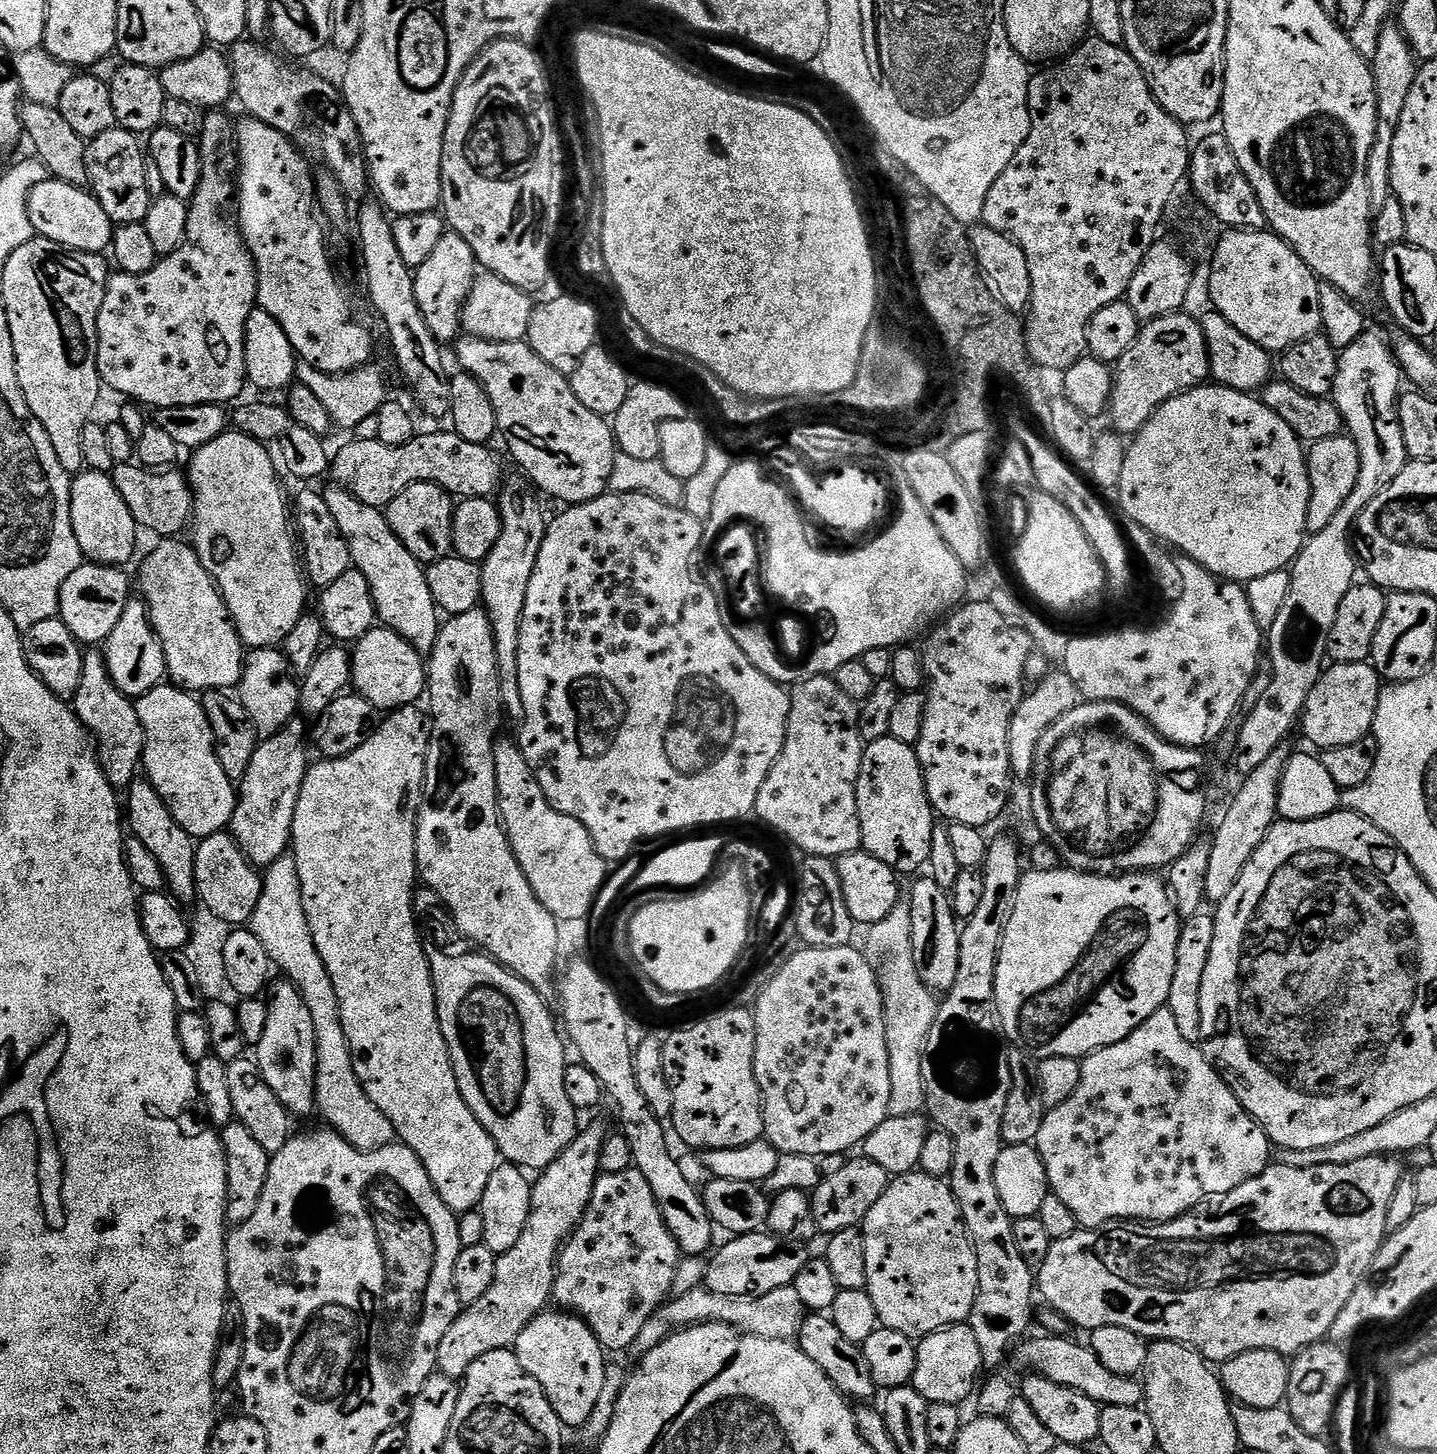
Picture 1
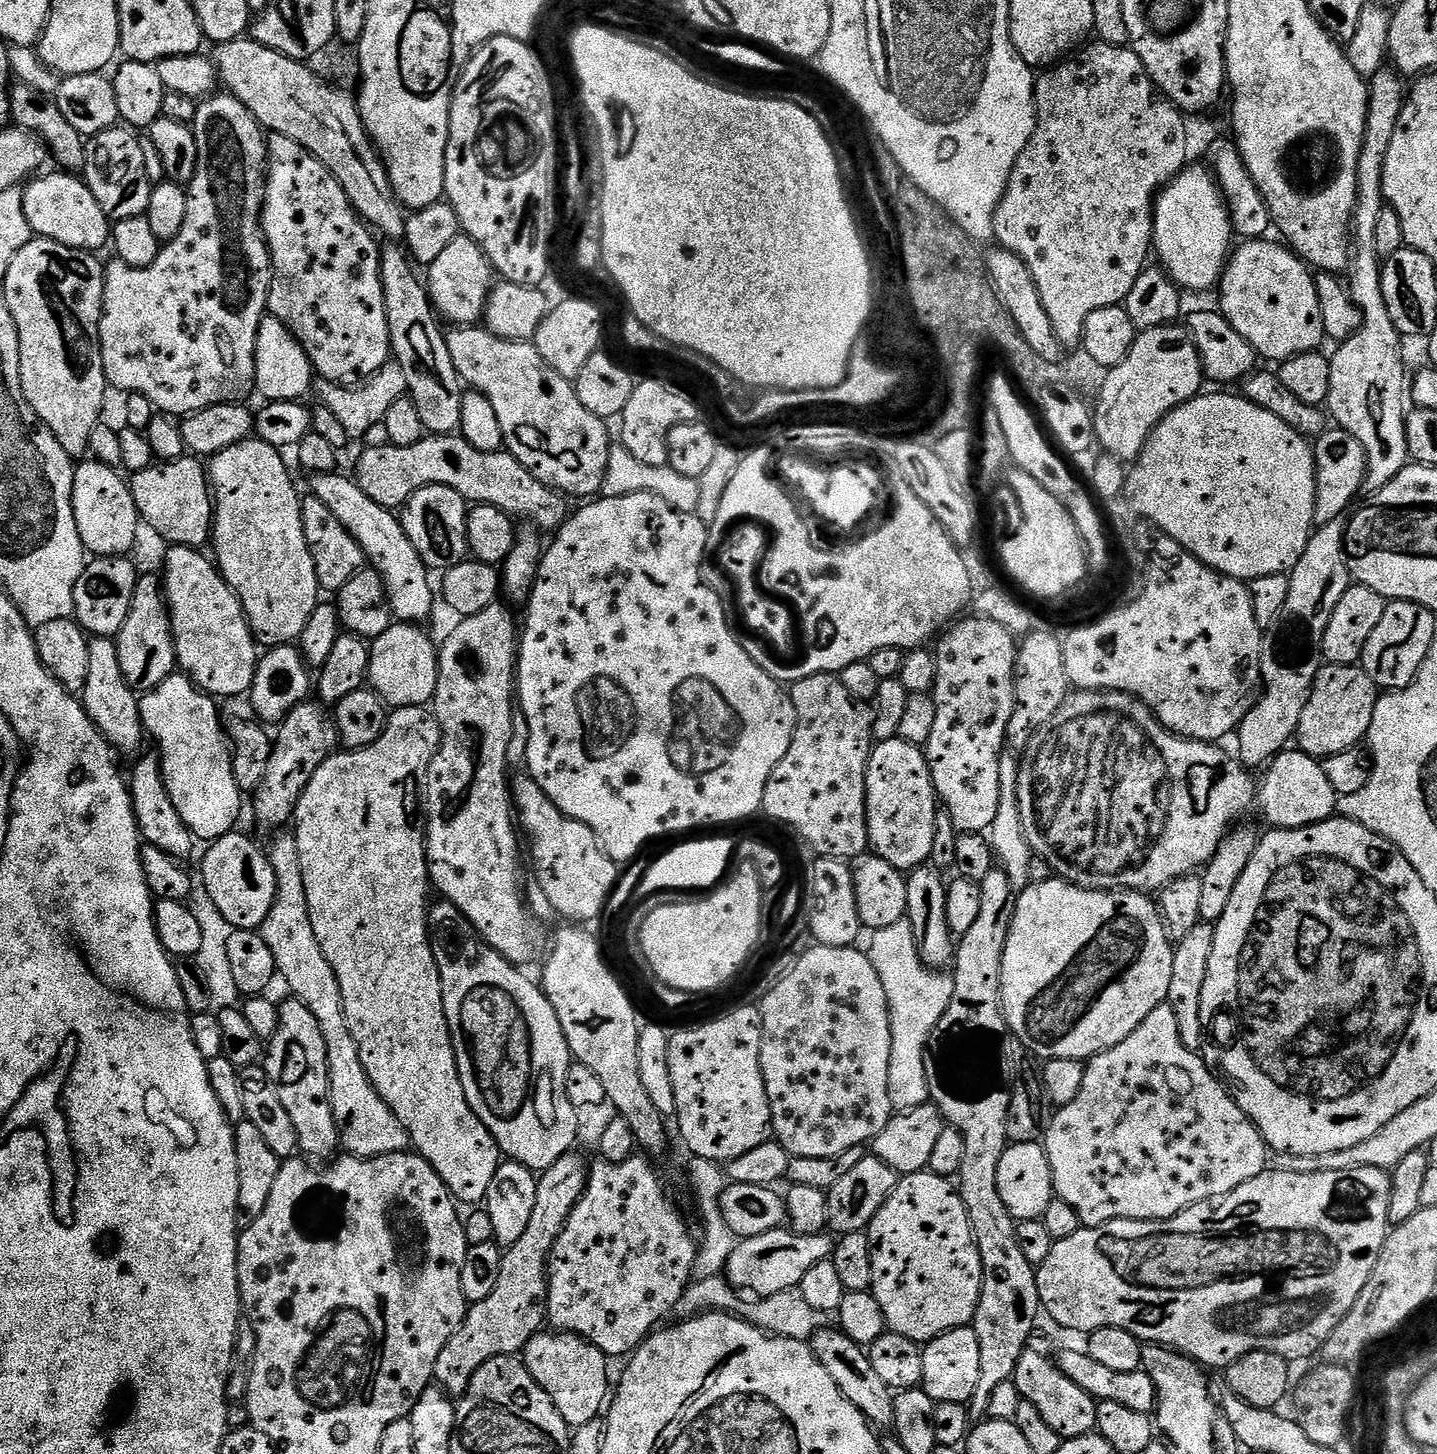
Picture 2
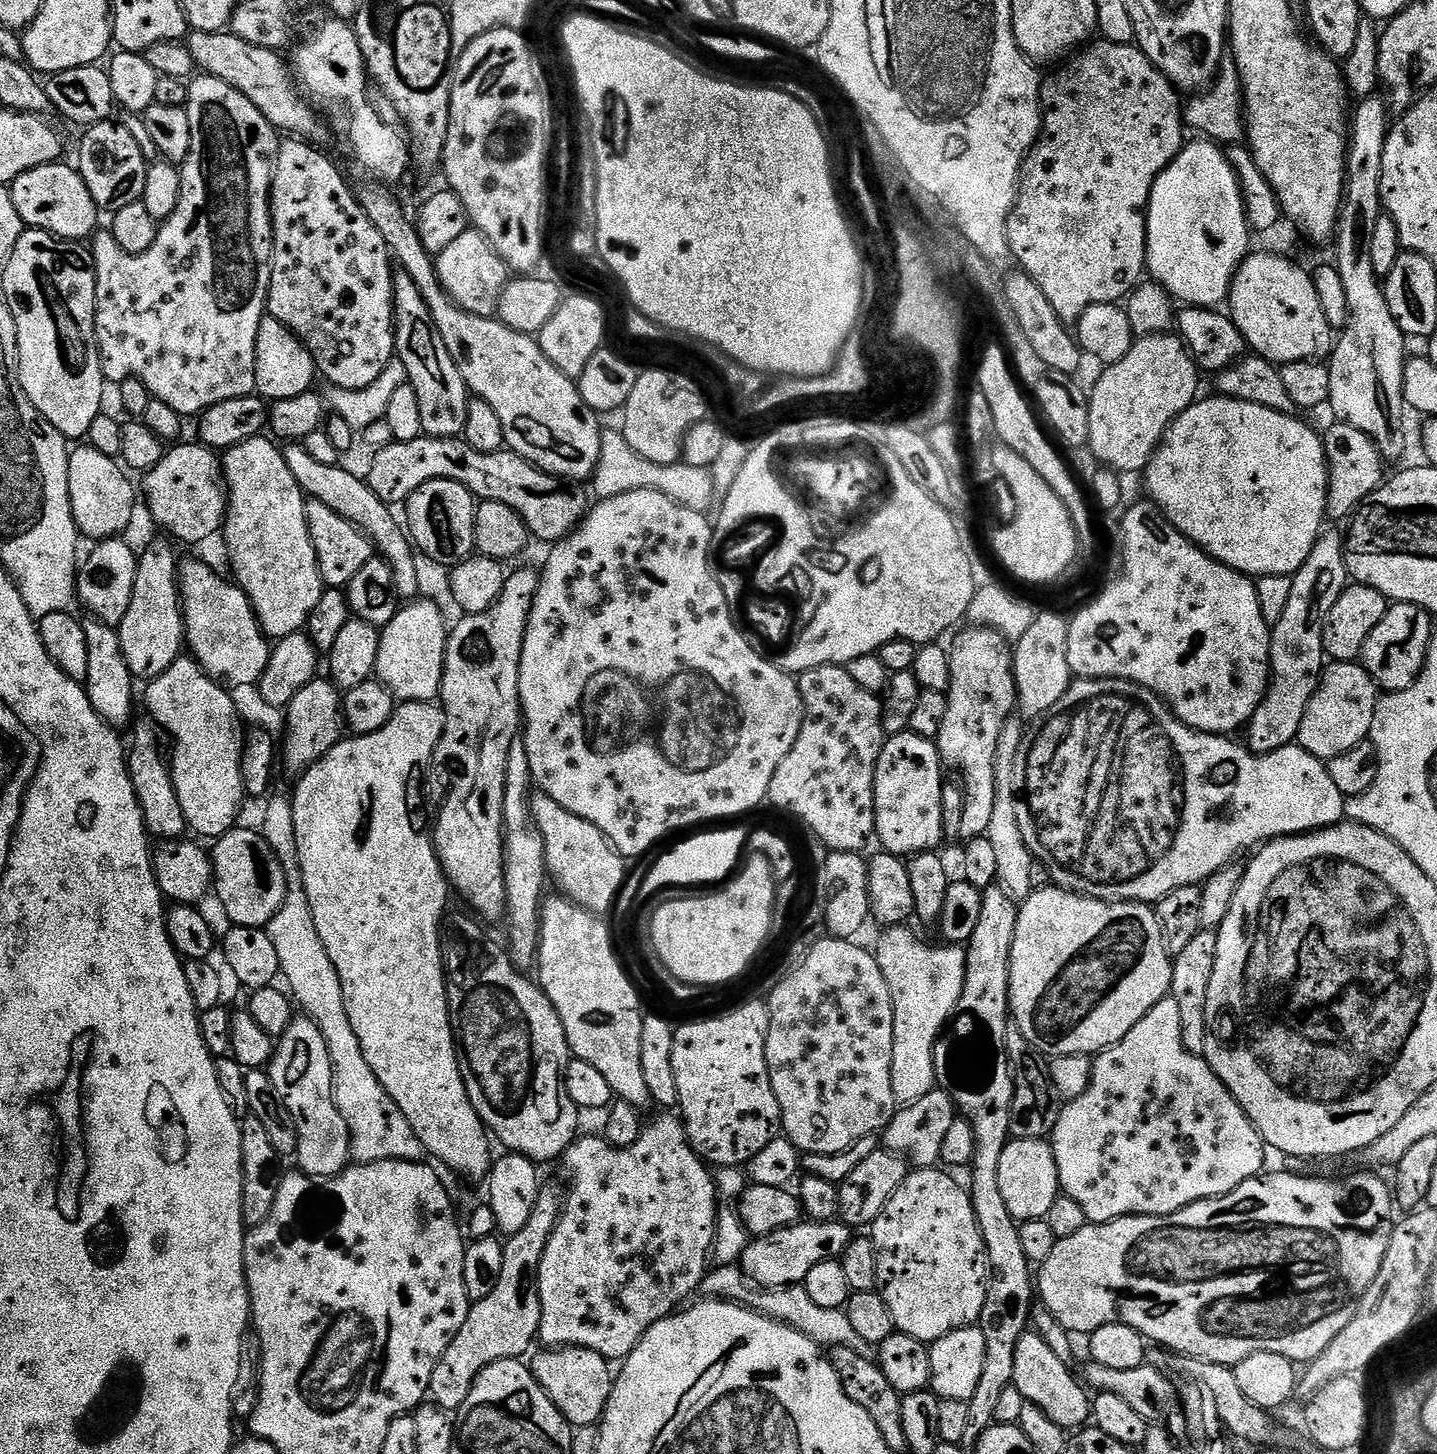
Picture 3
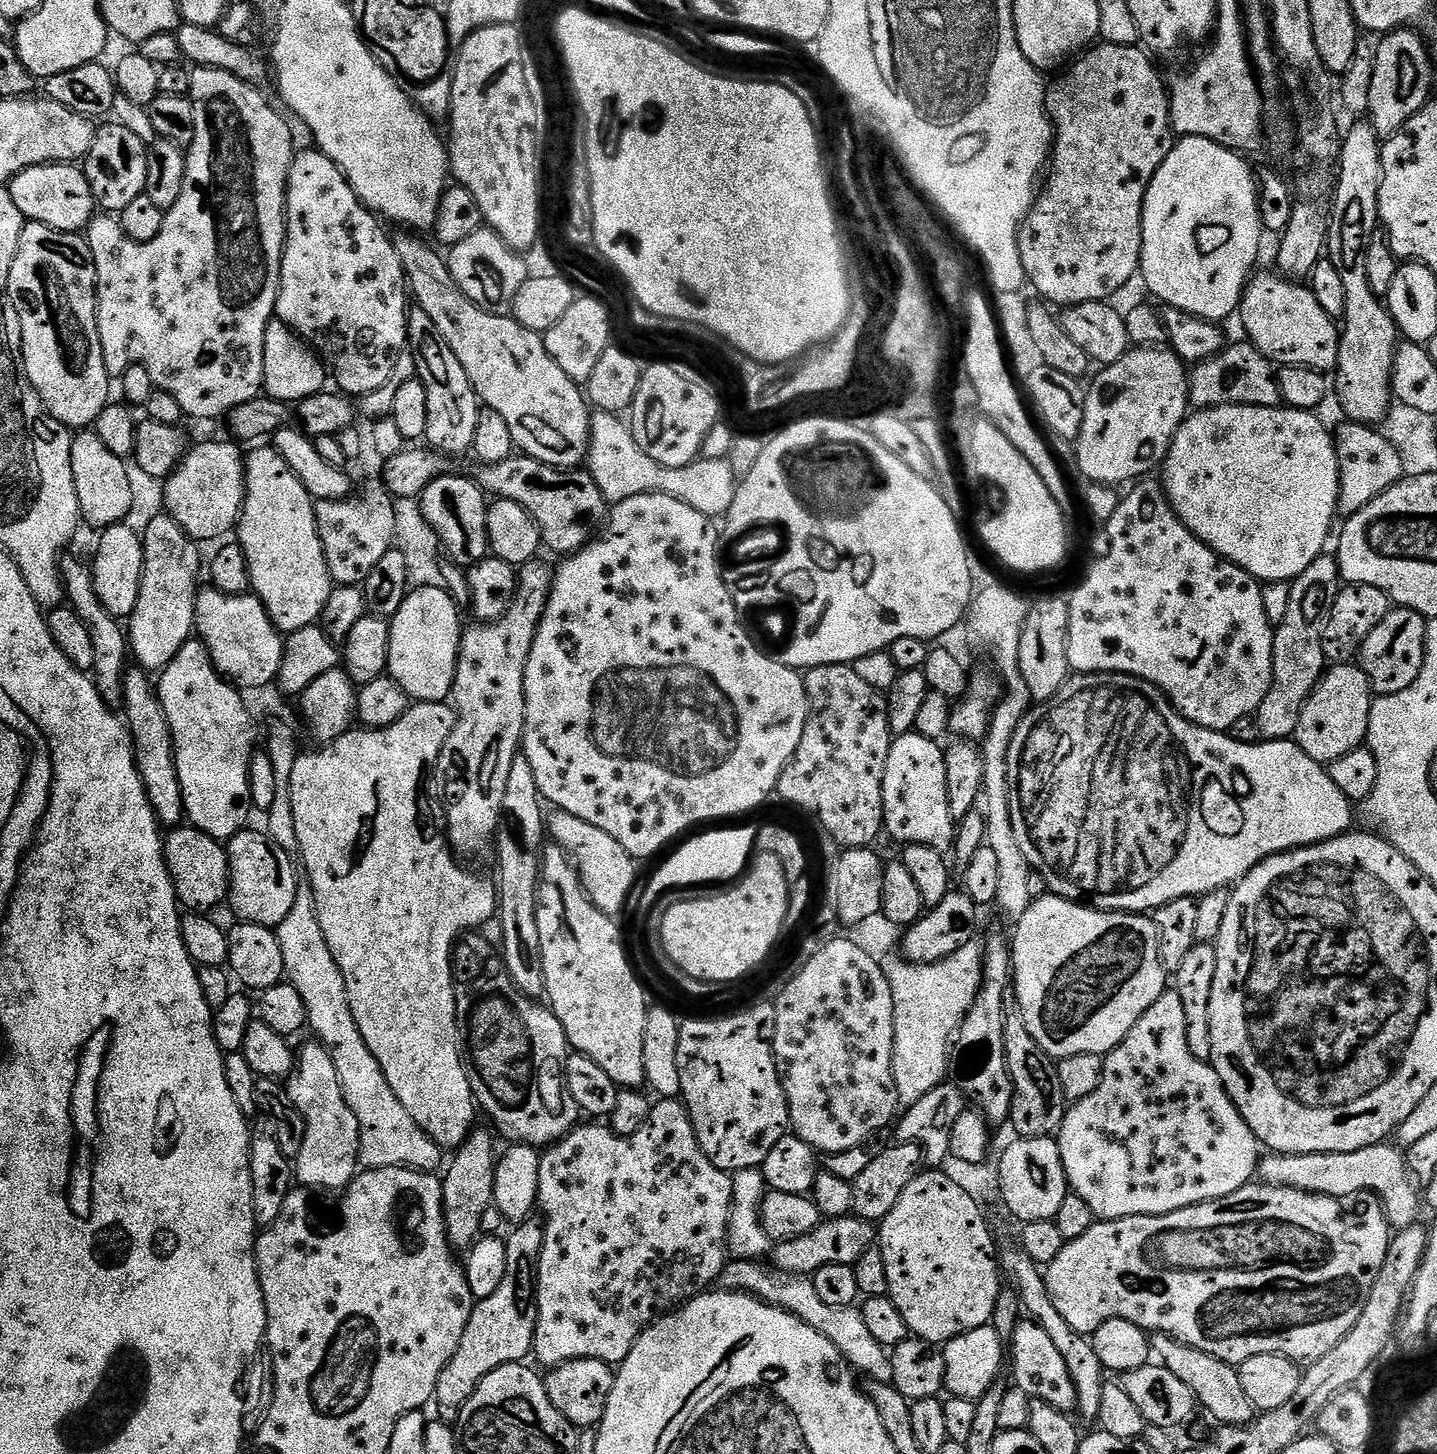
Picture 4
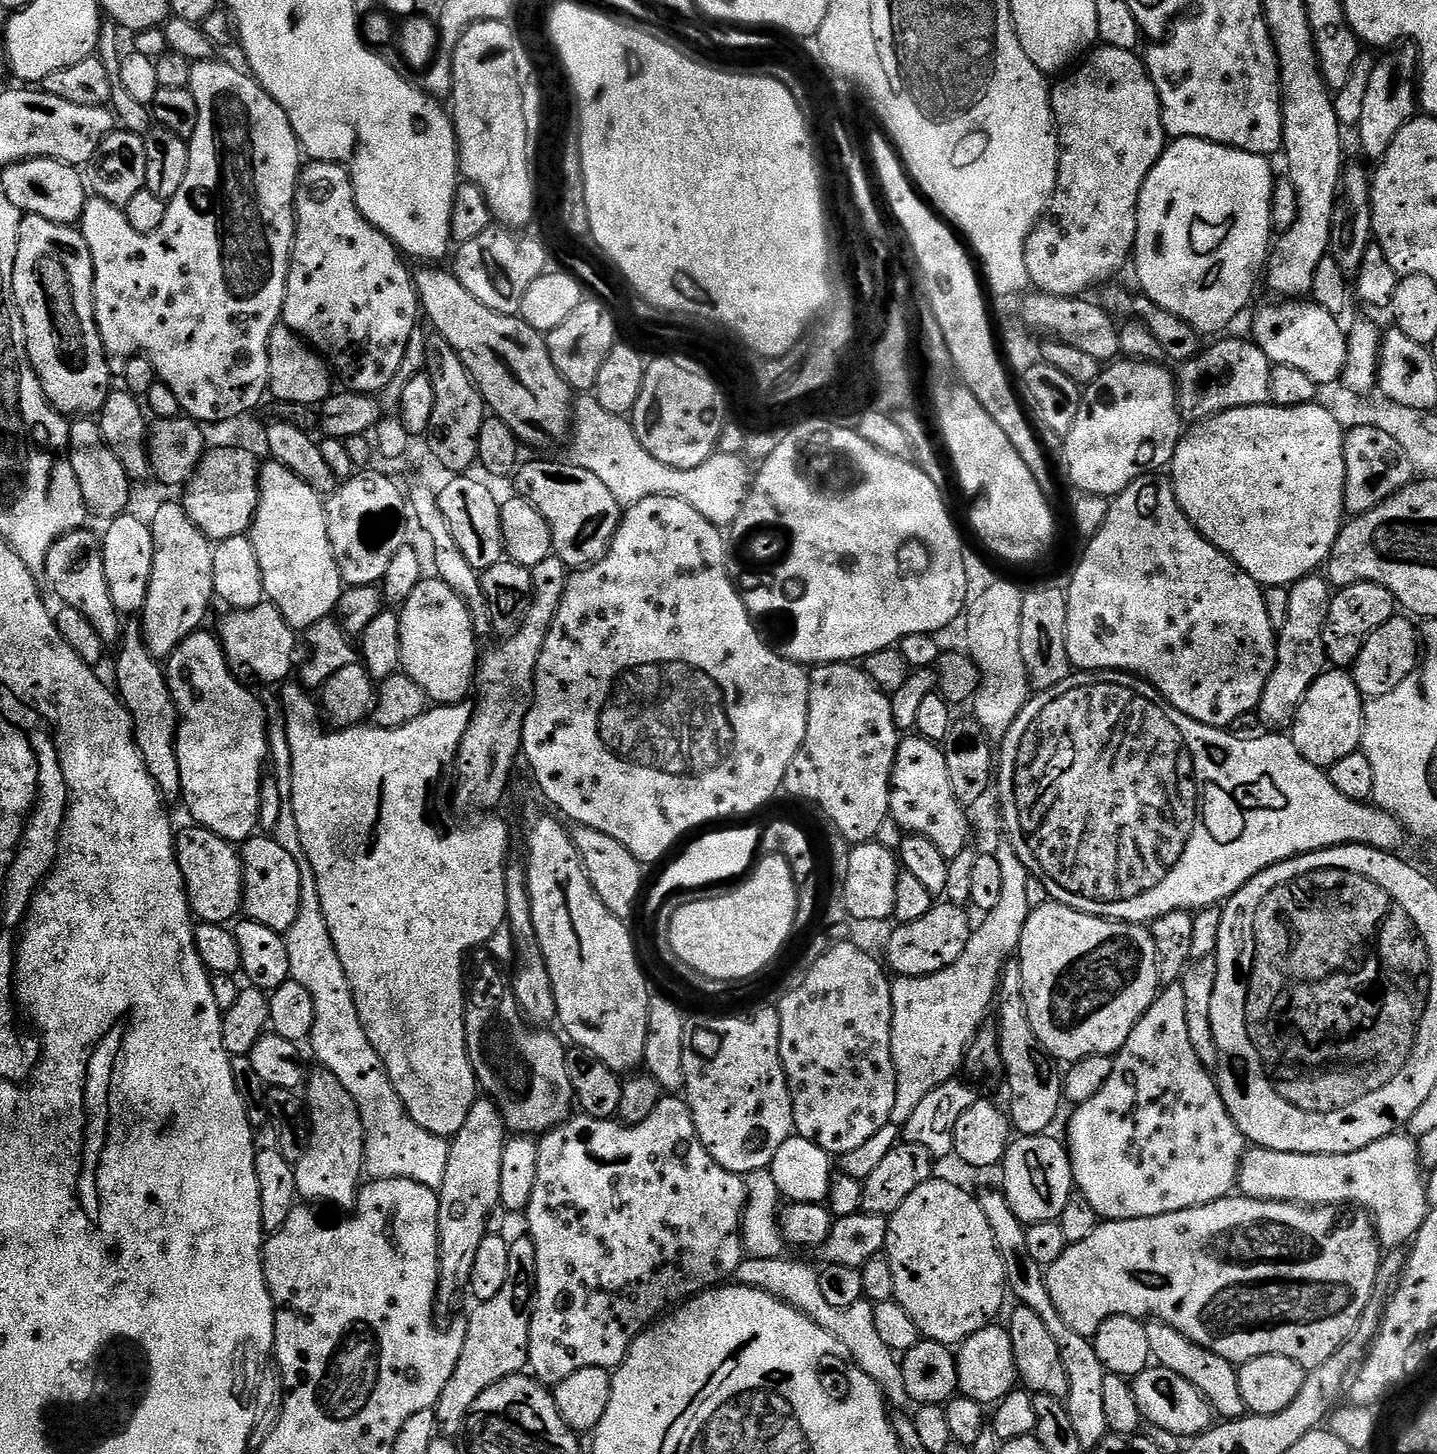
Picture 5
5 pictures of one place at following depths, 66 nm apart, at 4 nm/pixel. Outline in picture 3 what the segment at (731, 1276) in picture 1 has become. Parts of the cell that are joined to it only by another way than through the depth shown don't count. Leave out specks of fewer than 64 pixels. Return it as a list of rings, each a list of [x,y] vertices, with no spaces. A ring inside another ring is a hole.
[[[799,1222],[791,1227],[778,1229],[769,1236],[755,1237],[746,1246],[746,1250],[740,1256],[738,1267],[753,1285],[765,1288],[790,1288],[794,1284],[803,1284],[806,1274],[827,1260],[839,1260],[845,1250],[850,1246],[854,1238],[854,1232],[849,1225],[843,1222]]]

